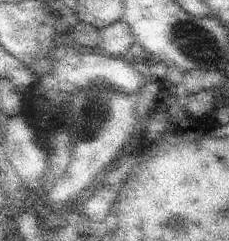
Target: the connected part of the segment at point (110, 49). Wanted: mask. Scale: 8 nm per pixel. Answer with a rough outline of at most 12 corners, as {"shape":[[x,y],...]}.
{"shape":[[123,19],[101,30],[100,50],[128,58],[137,43]]}

